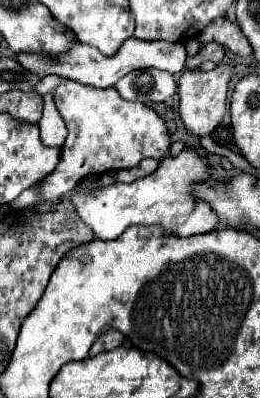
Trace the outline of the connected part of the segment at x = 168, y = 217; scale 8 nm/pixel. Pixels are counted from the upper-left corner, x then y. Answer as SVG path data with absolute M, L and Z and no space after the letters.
M187 149L179 153L175 159L165 157L159 167L139 181L129 185L125 183L101 183L101 175L85 177L79 181L77 191L71 195L71 205L75 207L75 215L81 223L85 223L95 239L115 239L131 225L159 225L165 235L191 237L197 233L207 233L217 227L217 217L209 205L203 201L195 201L189 195L189 185L193 181L209 177L209 163L201 159L195 151Z

